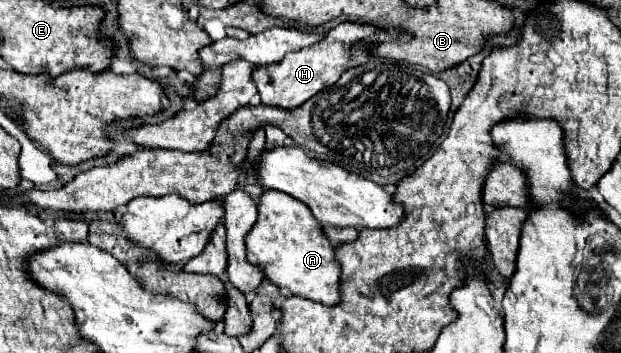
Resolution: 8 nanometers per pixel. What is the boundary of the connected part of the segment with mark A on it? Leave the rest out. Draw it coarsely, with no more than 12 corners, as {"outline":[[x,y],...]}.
{"outline":[[265,190],[247,260],[333,306],[341,268],[307,206]]}

